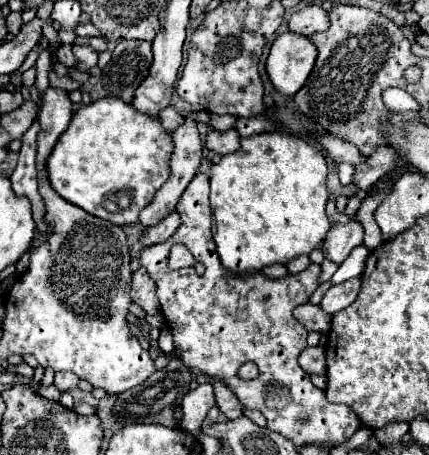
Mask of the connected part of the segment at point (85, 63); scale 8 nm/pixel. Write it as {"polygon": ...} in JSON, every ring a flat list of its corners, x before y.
{"polygon":[[73,44,73,54,75,54,75,58,77,58,75,70,79,70,79,72,89,72,91,68,97,66,97,52,95,52,93,48]]}

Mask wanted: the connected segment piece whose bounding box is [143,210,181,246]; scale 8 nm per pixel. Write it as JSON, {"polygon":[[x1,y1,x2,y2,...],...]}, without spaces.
{"polygon":[[173,210,167,218,163,218,163,222,159,222,157,226,151,226,151,228,145,230,145,234,143,234,143,244,151,246,151,244,157,244,157,242,167,240,167,238,179,228,179,222,181,222,179,212]]}

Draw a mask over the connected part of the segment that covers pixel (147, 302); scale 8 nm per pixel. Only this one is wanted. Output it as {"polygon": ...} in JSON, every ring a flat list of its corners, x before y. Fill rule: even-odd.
{"polygon":[[139,268,133,274,131,282,131,298,137,306,141,306,147,314,157,314,159,312,159,300,157,300,157,290,155,282,147,274,145,268]]}

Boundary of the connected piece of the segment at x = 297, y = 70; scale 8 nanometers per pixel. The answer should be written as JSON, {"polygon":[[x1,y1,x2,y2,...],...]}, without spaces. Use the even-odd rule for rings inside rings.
{"polygon":[[283,32,271,46,267,74,277,92,295,96,305,84,317,58,315,46,307,36]]}

